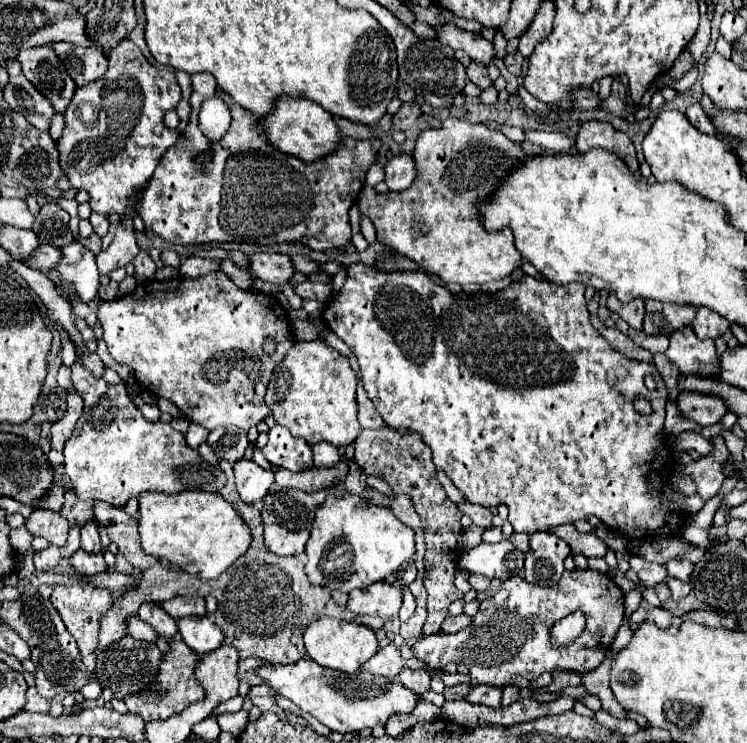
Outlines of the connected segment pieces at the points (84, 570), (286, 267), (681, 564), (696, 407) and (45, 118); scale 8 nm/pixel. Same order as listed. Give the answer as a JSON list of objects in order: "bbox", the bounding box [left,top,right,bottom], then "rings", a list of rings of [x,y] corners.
[{"bbox":[70,548,108,576],"rings":[[[78,548],[78,550],[72,554],[70,564],[74,566],[74,570],[76,570],[78,574],[86,574],[86,576],[104,572],[104,570],[108,568],[102,554],[88,554],[88,552],[82,550],[82,548]]]},{"bbox":[250,252,294,284],"rings":[[[254,252],[250,254],[250,270],[260,280],[272,284],[286,284],[294,274],[290,256],[278,252]]]},{"bbox":[666,558,694,582],"rings":[[[672,558],[666,562],[666,568],[668,568],[668,574],[672,578],[678,578],[678,580],[684,580],[688,582],[690,580],[690,574],[694,570],[694,564],[686,558]]]},{"bbox":[676,392,728,426],"rings":[[[682,392],[676,400],[682,416],[692,418],[700,426],[718,424],[724,414],[728,412],[726,402],[716,394],[702,394],[702,392]]]},{"bbox":[4,74,56,132],"rings":[[[22,74],[10,78],[8,86],[4,88],[4,100],[14,112],[22,114],[32,126],[36,126],[42,132],[48,132],[56,110]]]}]

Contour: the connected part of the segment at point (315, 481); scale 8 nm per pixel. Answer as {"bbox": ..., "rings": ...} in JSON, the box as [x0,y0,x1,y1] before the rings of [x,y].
{"bbox":[272,460,348,492],"rings":[[[340,460],[336,464],[336,468],[308,468],[302,472],[288,472],[284,468],[276,468],[272,466],[274,472],[275,483],[280,488],[298,488],[304,492],[316,492],[316,490],[324,490],[328,486],[332,486],[332,482],[336,482],[340,476],[348,474],[348,464],[344,460]]]}

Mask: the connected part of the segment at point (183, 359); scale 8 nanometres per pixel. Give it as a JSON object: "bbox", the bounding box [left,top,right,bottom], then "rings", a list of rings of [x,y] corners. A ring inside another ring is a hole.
{"bbox":[98,272,294,430],"rings":[[[210,272],[196,280],[176,276],[166,282],[152,280],[138,284],[134,292],[104,302],[98,310],[98,320],[102,322],[104,342],[108,344],[110,356],[118,364],[130,366],[136,382],[144,390],[174,402],[190,422],[196,422],[206,430],[218,426],[250,430],[252,426],[258,426],[270,414],[270,408],[264,402],[270,374],[294,344],[278,300],[274,296],[240,290],[224,272]],[[268,336],[276,340],[276,352],[272,356],[262,350]]]}

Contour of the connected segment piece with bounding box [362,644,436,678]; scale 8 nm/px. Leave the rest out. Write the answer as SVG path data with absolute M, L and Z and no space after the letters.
M388 644L386 648L380 648L362 668L368 670L368 672L372 672L372 674L386 676L386 678L396 678L402 668L410 668L410 670L422 668L422 670L426 670L428 674L434 674L434 672L436 672L436 670L430 670L424 662L418 662L418 658L408 658L408 660L404 660L404 658L400 656L400 650L398 650L394 644Z

